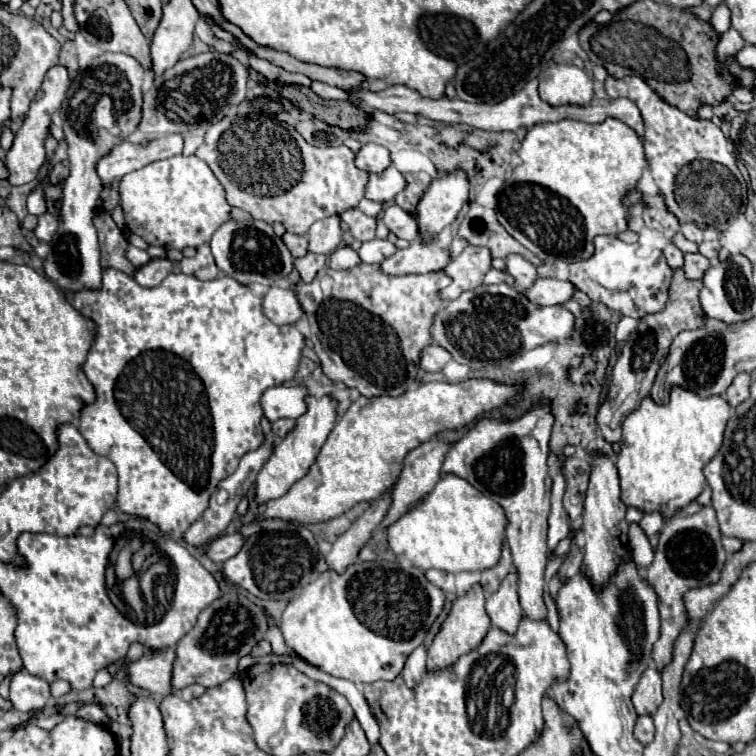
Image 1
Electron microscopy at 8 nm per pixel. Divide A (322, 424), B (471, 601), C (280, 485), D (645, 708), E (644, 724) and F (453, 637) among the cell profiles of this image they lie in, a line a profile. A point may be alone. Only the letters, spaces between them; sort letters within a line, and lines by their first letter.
A C
B F
D
E

